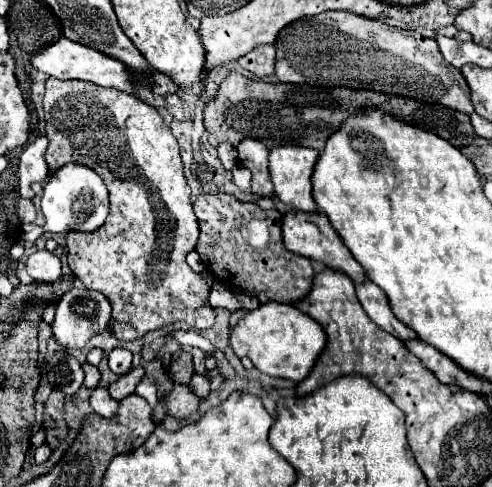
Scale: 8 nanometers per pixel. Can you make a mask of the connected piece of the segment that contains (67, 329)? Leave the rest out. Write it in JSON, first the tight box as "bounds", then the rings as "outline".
{"bounds":[52,287,112,349],"outline":[[[74,287],[62,295],[62,299],[56,305],[56,317],[52,323],[52,337],[60,345],[60,349],[82,349],[84,343],[96,335],[98,331],[102,333],[112,317],[112,307],[108,299],[98,293],[98,291],[88,291],[82,287]]]}

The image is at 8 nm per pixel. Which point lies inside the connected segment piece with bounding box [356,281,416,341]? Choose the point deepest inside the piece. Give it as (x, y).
(374, 302)

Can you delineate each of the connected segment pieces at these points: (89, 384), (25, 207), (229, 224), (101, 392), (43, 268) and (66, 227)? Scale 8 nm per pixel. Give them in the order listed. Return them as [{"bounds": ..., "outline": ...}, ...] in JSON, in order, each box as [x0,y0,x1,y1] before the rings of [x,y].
[{"bounds":[84,365,100,389],"outline":[[[84,365],[84,373],[86,373],[86,379],[84,379],[84,387],[86,389],[94,389],[96,385],[98,385],[98,381],[100,381],[100,373],[98,373],[98,367],[94,367],[94,365]]]},{"bounds":[18,199,36,223],"outline":[[[20,199],[20,205],[18,205],[18,217],[20,217],[22,223],[34,223],[34,219],[36,219],[36,209],[34,209],[32,201]]]},{"bounds":[194,193,312,303],"outline":[[[208,193],[194,201],[194,213],[200,223],[196,251],[218,283],[256,293],[260,303],[296,303],[310,291],[312,263],[286,249],[282,241],[282,215],[278,211],[262,211],[256,203],[238,201],[226,193]]]},{"bounds":[90,387,118,417],"outline":[[[96,387],[90,395],[90,405],[92,409],[102,415],[102,417],[112,417],[118,409],[118,401],[114,401],[110,395],[108,395],[108,389],[106,387]]]},{"bounds":[26,249,62,285],"outline":[[[42,249],[42,251],[36,251],[28,257],[26,261],[26,269],[28,269],[28,275],[36,281],[36,283],[48,283],[48,285],[54,285],[60,281],[62,277],[62,265],[60,265],[60,259]]]},{"bounds":[42,163,108,233],"outline":[[[68,163],[52,173],[42,195],[42,213],[46,217],[44,231],[68,233],[68,231],[96,231],[108,215],[108,189],[96,171],[80,163]]]}]

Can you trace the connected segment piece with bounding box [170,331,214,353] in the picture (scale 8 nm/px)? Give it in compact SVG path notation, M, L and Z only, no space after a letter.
M172 331L170 337L176 339L176 343L180 343L182 347L198 347L204 353L214 351L214 345L208 339L204 339L200 333L196 333L196 331Z

